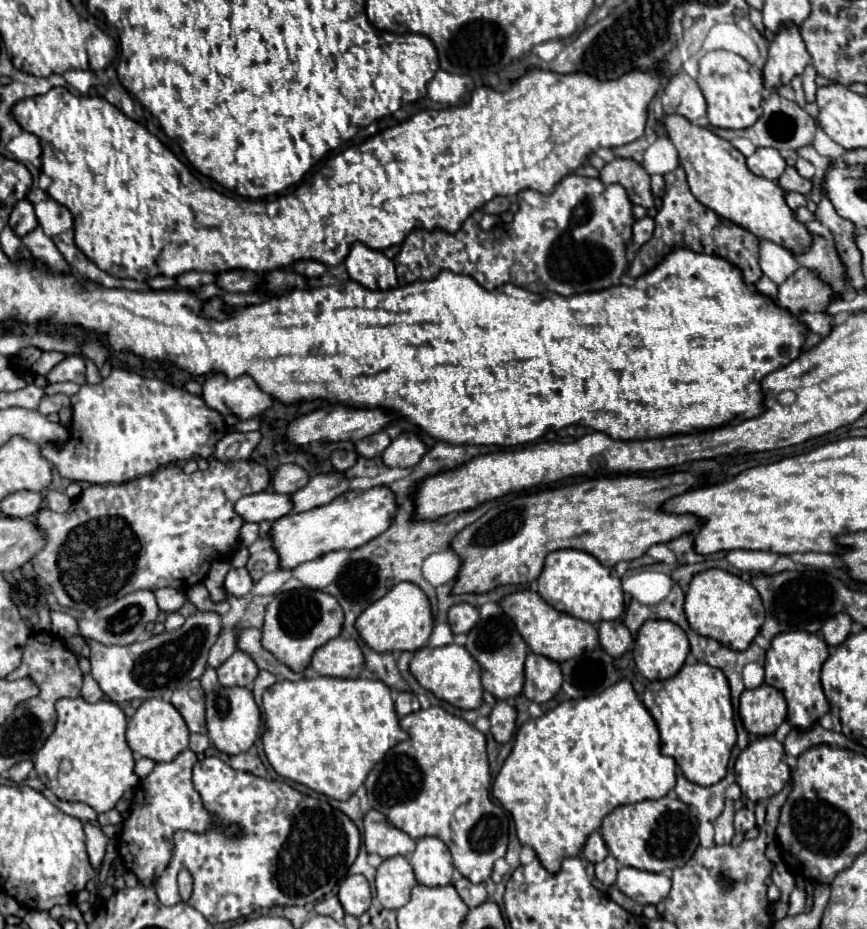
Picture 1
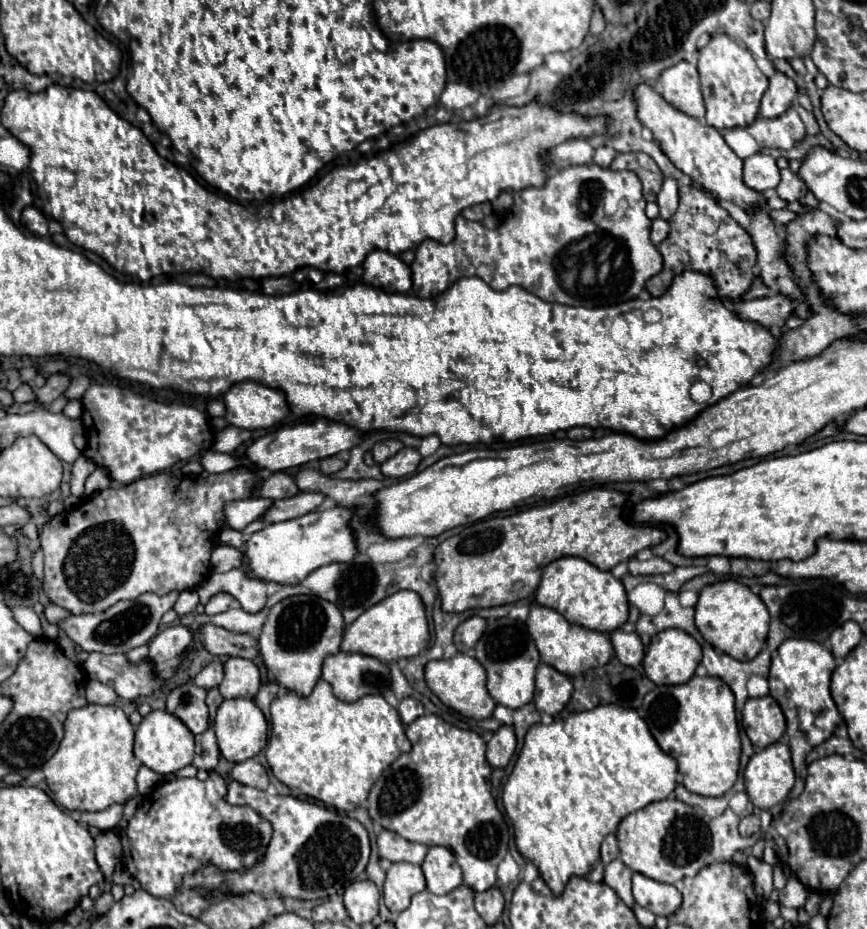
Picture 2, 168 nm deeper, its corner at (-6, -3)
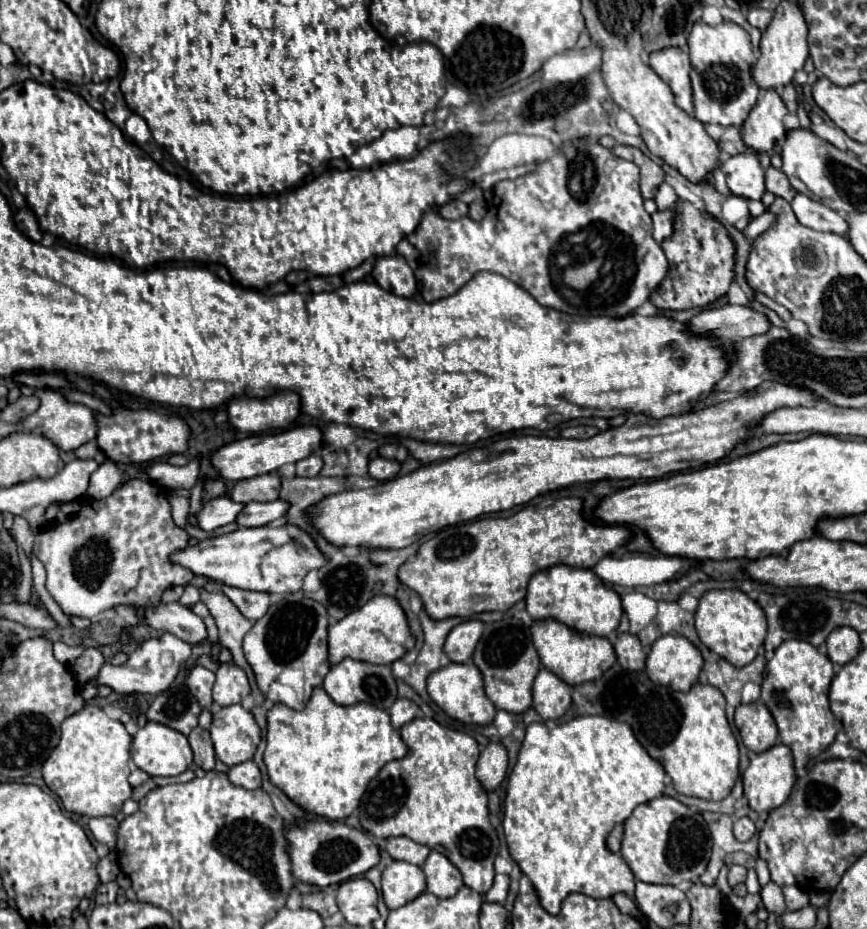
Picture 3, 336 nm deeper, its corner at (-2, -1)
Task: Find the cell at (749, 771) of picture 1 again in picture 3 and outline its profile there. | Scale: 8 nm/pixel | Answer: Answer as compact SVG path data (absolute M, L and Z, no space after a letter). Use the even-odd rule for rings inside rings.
M775 744L765 752L753 754L751 762L747 766L747 770L743 772L743 790L745 790L745 798L749 800L749 808L755 812L769 812L777 806L781 806L789 794L791 788L795 784L795 770L793 770L793 754L787 746L783 744Z

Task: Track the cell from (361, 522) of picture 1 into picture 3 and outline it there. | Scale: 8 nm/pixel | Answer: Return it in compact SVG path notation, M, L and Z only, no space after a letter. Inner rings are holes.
M259 526L239 528L231 534L209 538L197 546L187 546L173 554L173 562L203 574L209 580L257 592L297 592L309 570L325 566L327 556L317 548L317 542L299 526Z

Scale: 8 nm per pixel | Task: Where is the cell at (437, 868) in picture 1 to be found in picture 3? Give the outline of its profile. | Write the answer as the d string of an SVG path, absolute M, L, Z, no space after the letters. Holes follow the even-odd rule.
M431 850L423 864L423 872L427 876L427 892L437 898L451 898L463 886L461 872L437 850Z

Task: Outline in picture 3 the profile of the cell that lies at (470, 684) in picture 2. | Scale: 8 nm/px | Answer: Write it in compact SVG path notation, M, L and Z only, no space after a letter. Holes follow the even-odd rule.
M451 662L449 666L435 670L427 678L427 692L429 692L431 700L455 720L461 720L465 724L491 724L493 722L495 706L485 696L481 672L473 664Z

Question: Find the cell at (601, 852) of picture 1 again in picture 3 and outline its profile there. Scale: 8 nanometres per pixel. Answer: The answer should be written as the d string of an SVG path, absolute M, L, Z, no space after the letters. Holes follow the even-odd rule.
M617 824L617 826L611 830L609 838L607 838L607 848L609 848L613 854L617 854L617 852L619 852L621 836L623 836L623 824Z

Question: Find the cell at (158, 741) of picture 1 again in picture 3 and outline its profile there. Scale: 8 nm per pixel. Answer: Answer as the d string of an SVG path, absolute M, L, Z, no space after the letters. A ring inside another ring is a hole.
M147 722L139 728L133 736L131 758L149 776L177 776L193 764L187 736L159 722Z

